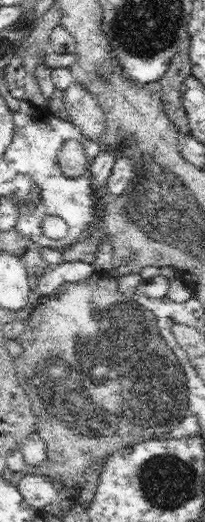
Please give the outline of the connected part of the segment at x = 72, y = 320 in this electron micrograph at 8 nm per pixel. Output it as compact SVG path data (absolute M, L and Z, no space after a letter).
M95 271L88 279L78 282L64 282L51 295L44 295L39 299L40 307L30 315L25 322L25 330L16 339L24 352L16 359L16 378L20 387L24 389L30 398L32 411L35 415L36 432L46 443L46 461L39 465L41 473L62 481L68 488L79 488L84 482L84 473L90 471L88 467L96 461L104 462L115 451L125 447L132 447L142 442L146 437L168 433L174 429L174 425L180 423L189 411L189 395L187 392L187 379L182 365L178 363L172 348L161 337L155 314L150 309L135 303L130 297L118 293L118 279L107 271Z

